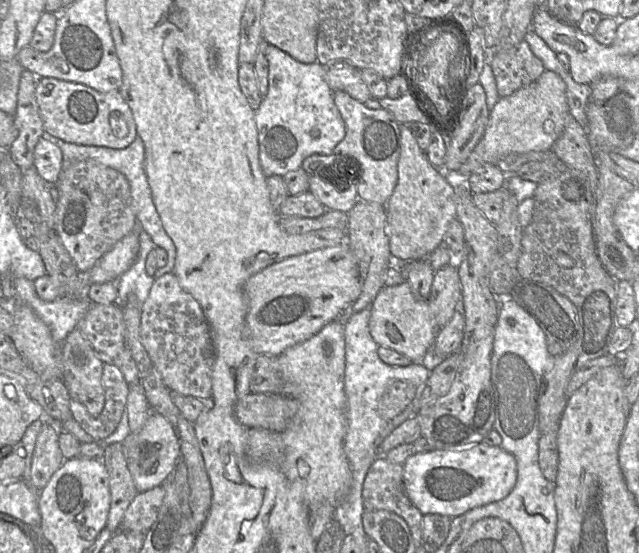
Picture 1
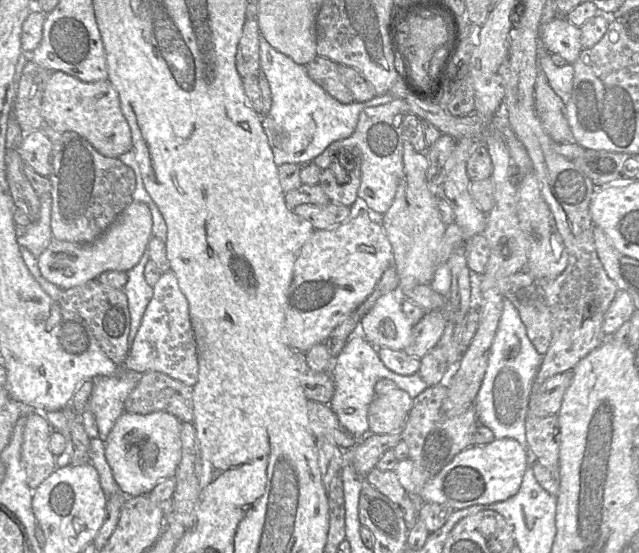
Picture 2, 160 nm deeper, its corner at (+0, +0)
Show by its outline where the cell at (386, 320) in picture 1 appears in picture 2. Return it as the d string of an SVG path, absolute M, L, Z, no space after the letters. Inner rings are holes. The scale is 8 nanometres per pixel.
M398 291L377 299L371 310L363 315L359 332L376 348L403 350L410 343L413 325L402 309Z

